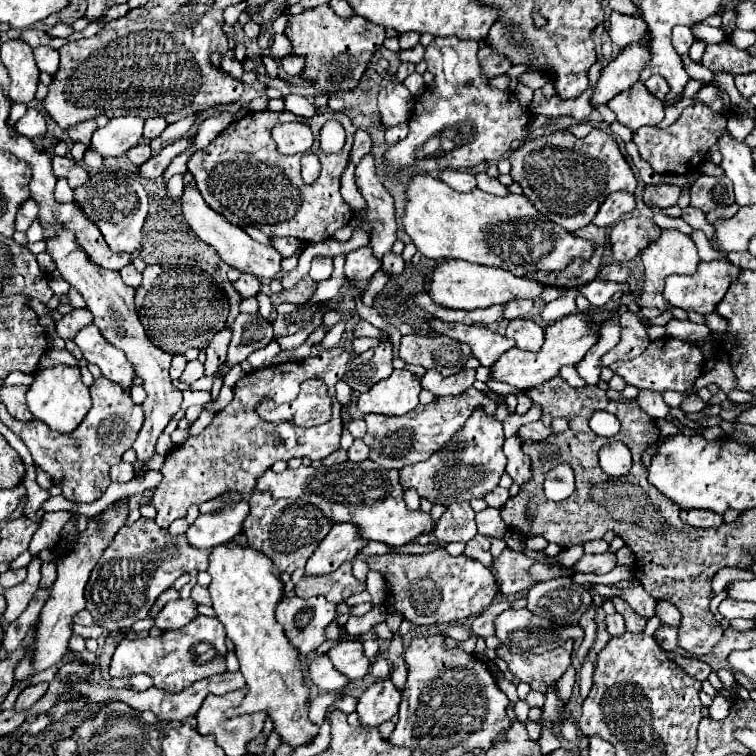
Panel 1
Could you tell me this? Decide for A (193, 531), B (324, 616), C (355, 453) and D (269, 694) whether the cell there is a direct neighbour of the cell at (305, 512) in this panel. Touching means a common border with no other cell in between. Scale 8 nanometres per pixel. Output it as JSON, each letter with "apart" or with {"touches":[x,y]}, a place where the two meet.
{"A":{"touches":[245,517]},"B":"apart","C":"apart","D":{"touches":[266,555]}}

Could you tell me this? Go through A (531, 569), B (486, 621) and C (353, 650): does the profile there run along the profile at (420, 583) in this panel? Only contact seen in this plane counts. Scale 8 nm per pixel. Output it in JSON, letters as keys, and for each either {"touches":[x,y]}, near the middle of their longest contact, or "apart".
{"A":{"touches":[492,574]},"B":{"touches":[483,609]},"C":"apart"}

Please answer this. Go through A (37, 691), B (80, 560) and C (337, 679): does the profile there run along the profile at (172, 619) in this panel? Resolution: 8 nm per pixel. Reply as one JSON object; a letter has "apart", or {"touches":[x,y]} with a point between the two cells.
{"A":"apart","B":"apart","C":"apart"}

